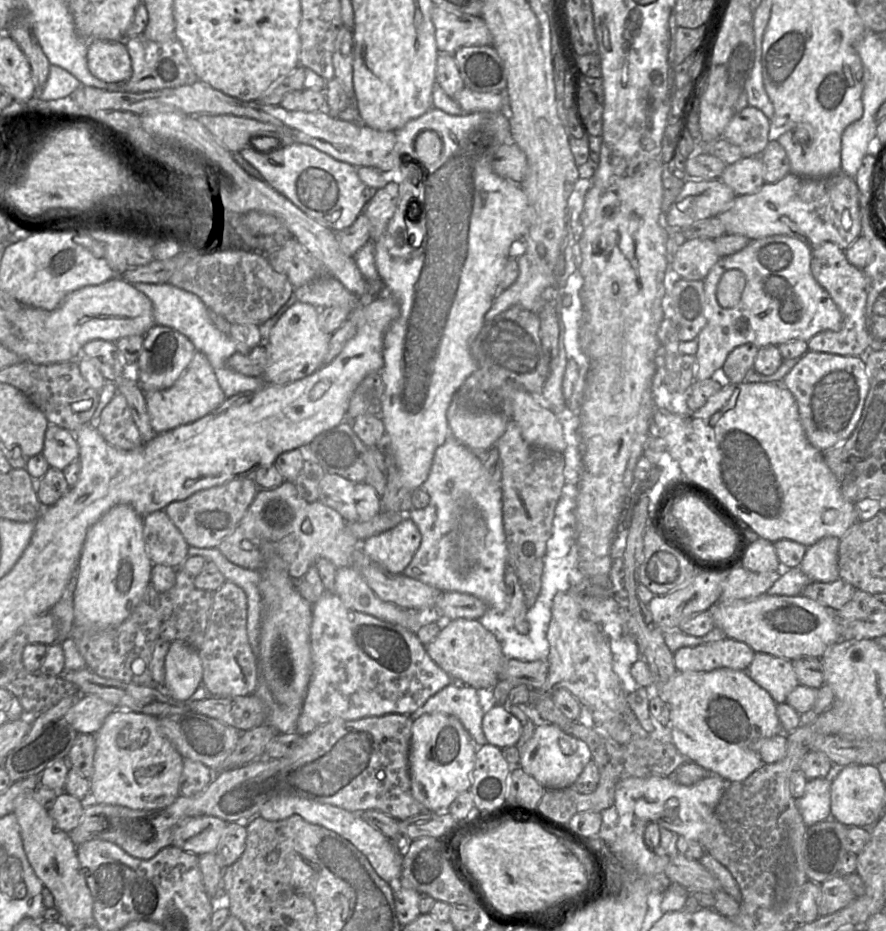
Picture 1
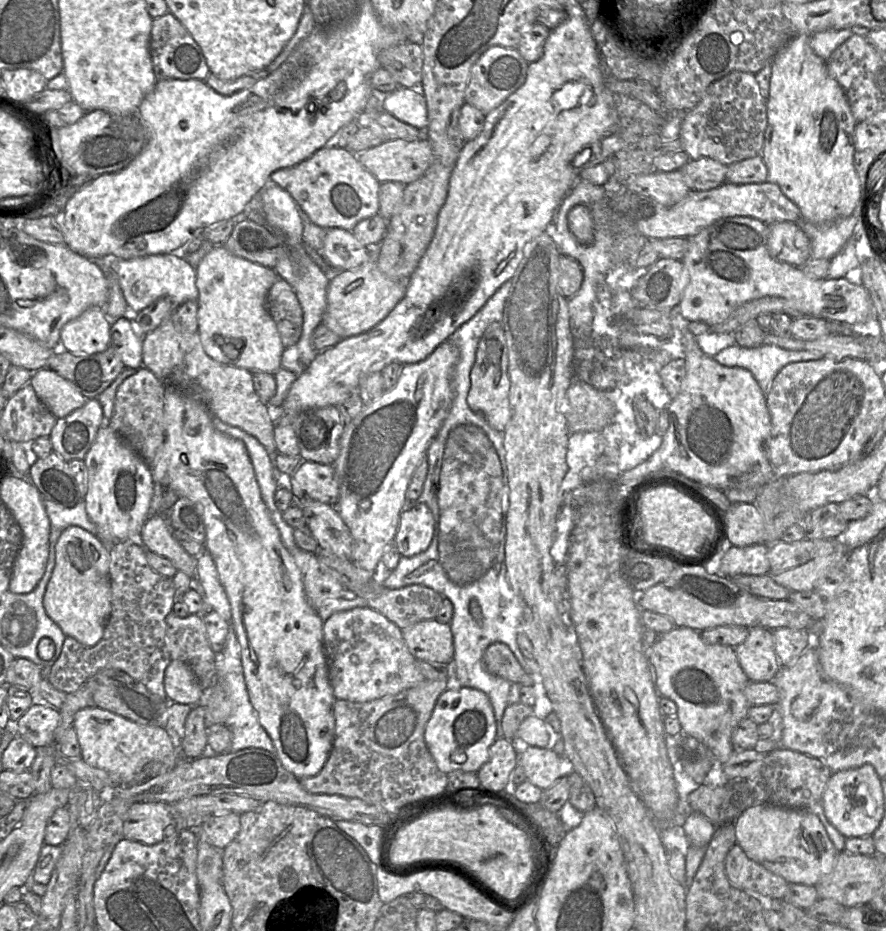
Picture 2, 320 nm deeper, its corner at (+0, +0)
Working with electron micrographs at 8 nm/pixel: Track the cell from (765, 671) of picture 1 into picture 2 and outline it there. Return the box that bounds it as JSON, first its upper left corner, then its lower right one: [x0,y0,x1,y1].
[734,625,781,682]

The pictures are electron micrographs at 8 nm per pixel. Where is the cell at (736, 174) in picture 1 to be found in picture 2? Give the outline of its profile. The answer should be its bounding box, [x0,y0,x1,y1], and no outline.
[679,158,727,191]

